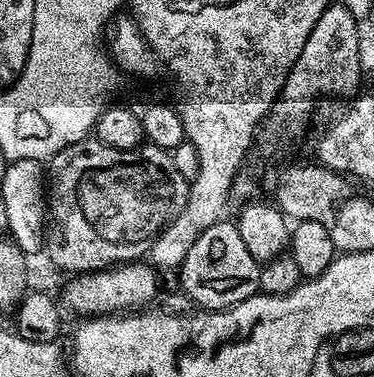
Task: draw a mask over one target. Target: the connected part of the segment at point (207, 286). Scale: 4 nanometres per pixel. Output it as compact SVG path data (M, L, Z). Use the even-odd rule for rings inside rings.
M233 220L218 221L196 243L192 243L192 251L182 260L182 289L195 301L195 306L206 311L231 309L236 303L253 297L259 292L260 271L262 265L244 248L240 240L240 231Z

